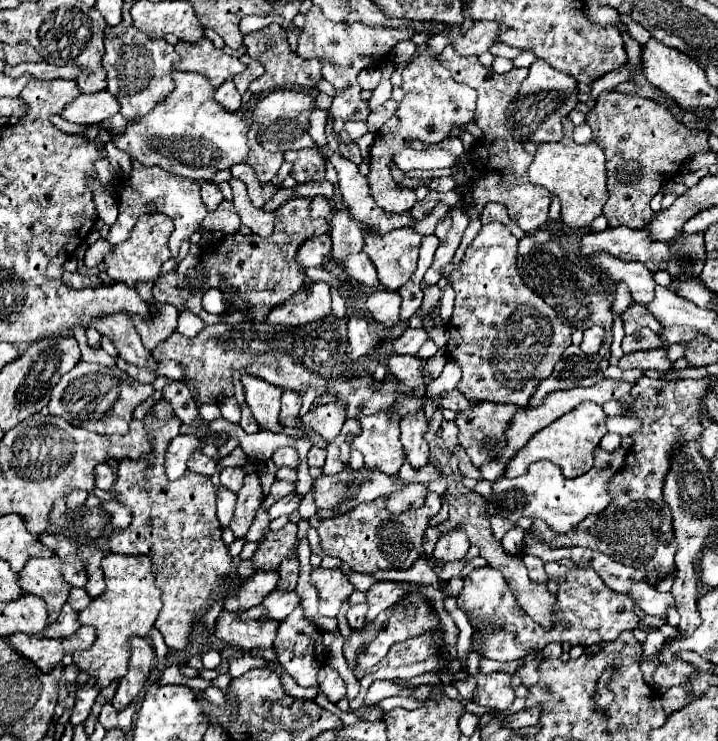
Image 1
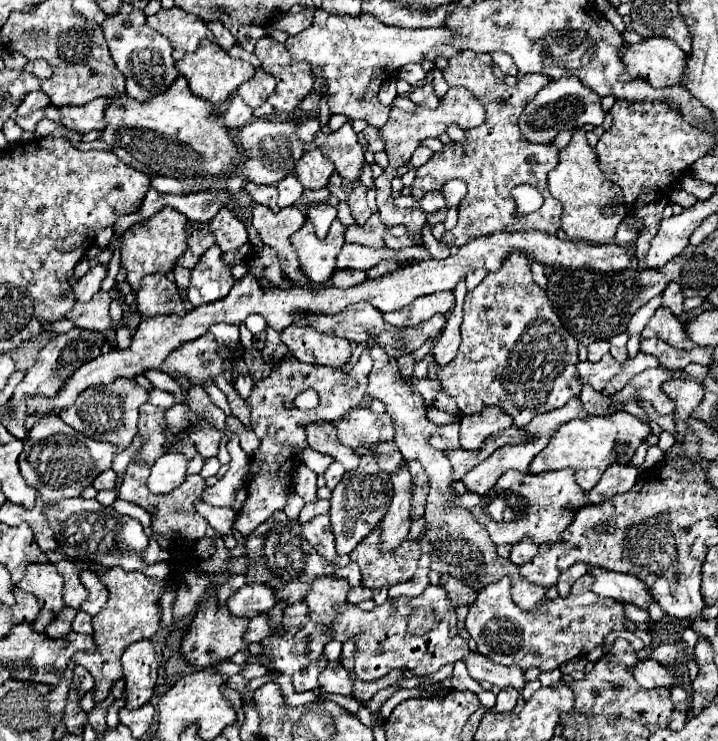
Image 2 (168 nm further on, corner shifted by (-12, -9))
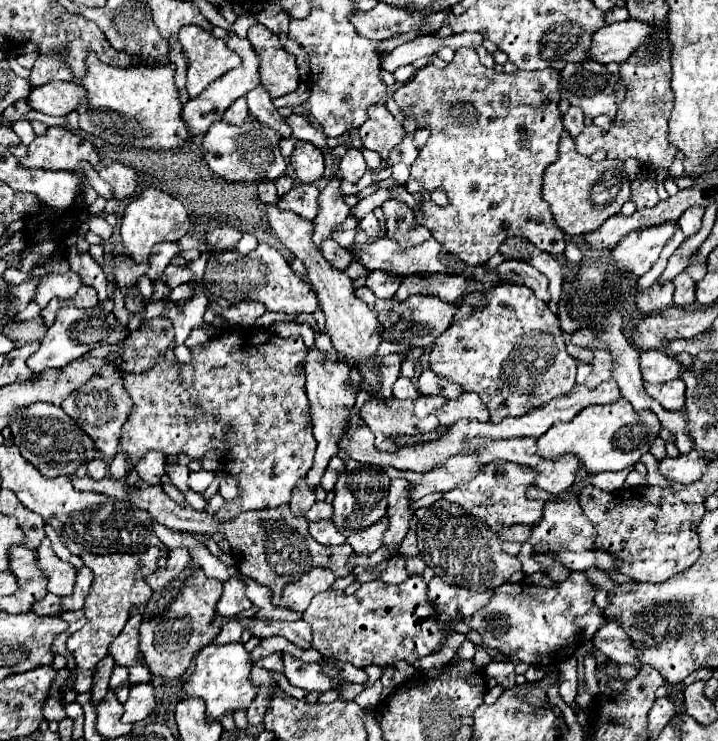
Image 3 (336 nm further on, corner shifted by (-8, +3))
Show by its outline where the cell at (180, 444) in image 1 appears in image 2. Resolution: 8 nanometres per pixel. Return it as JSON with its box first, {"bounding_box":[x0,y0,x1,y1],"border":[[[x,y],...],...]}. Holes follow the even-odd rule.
{"bounding_box":[148,452,190,494],"border":[[[168,452],[168,454],[160,456],[152,466],[152,472],[148,478],[148,488],[156,494],[172,492],[174,488],[178,488],[184,482],[188,464],[190,464],[190,460],[182,452]]]}

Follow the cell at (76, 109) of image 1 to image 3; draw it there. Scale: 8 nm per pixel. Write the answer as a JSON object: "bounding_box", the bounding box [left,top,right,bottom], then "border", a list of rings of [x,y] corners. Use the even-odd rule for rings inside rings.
{"bounding_box":[26,82,84,116],"border":[[[48,82],[40,88],[30,88],[26,102],[36,112],[66,116],[78,108],[84,96],[84,88],[78,82]]]}

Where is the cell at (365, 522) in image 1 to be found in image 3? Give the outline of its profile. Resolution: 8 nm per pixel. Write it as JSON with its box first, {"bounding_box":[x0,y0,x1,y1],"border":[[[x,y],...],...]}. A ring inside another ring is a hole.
{"bounding_box":[380,556,408,584],"border":[[[396,556],[396,558],[390,558],[388,562],[388,568],[382,572],[380,580],[386,582],[386,584],[400,584],[404,580],[408,580],[408,572],[406,572],[406,566],[404,566],[404,558]]]}

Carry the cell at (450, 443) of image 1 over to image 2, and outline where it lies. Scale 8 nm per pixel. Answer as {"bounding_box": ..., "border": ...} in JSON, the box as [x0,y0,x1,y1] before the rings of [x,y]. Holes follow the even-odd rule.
{"bounding_box":[430,424,460,450],"border":[[[448,424],[448,426],[438,426],[436,434],[430,438],[430,444],[438,450],[452,450],[458,448],[458,436],[460,436],[460,424]]]}

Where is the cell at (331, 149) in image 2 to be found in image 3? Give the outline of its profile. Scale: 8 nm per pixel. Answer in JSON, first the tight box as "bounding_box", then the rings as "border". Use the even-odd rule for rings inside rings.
{"bounding_box":[286,114,328,152],"border":[[[290,114],[290,116],[286,116],[286,122],[288,122],[288,126],[292,128],[292,136],[294,136],[296,140],[308,140],[308,142],[316,144],[322,152],[328,150],[324,132],[320,132],[318,128],[314,128],[306,118],[302,118],[300,114]]]}

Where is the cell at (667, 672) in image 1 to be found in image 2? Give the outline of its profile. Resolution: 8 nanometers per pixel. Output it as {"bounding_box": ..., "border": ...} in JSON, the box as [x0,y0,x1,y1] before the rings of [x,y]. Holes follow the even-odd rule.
{"bounding_box":[632,660,680,688],"border":[[[640,660],[638,666],[632,670],[636,682],[642,688],[674,688],[680,680],[678,672],[658,664],[656,660]]]}

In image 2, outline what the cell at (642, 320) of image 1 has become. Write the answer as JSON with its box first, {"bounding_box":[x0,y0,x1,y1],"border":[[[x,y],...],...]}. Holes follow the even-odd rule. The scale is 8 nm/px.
{"bounding_box":[642,308,696,350],"border":[[[658,308],[654,312],[650,322],[642,330],[642,338],[660,338],[666,344],[672,344],[674,348],[684,348],[684,350],[696,348],[696,344],[692,344],[690,336],[686,334],[686,324],[664,308]]]}

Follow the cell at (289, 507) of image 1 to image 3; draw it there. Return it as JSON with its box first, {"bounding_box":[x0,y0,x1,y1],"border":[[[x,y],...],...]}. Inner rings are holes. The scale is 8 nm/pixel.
{"bounding_box":[306,502,332,522],"border":[[[314,502],[314,506],[308,510],[306,518],[308,518],[310,522],[332,520],[332,504],[328,504],[328,502]]]}

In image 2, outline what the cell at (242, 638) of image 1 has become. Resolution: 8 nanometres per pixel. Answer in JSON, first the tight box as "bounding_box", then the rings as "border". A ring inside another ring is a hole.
{"bounding_box":[180,596,250,668],"border":[[[212,596],[196,612],[196,618],[194,618],[188,634],[184,634],[180,650],[188,662],[192,662],[200,668],[208,668],[216,662],[232,658],[238,652],[248,652],[250,644],[244,640],[244,632],[248,630],[248,624],[250,624],[248,618],[232,616],[228,612],[228,608],[218,608],[218,600],[216,600],[216,596]]]}

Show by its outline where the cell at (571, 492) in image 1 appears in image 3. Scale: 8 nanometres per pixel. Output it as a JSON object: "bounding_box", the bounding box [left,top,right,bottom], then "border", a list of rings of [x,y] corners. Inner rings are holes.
{"bounding_box":[442,462,544,532],"border":[[[490,462],[478,472],[470,482],[458,484],[456,488],[448,490],[442,494],[444,500],[460,504],[466,512],[482,518],[494,532],[500,532],[506,526],[512,524],[538,524],[542,518],[542,508],[544,502],[540,500],[528,500],[526,498],[526,488],[534,484],[534,470],[520,466],[516,462]]]}

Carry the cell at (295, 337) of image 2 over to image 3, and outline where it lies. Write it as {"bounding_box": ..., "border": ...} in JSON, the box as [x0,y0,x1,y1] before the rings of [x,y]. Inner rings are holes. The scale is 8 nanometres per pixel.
{"bounding_box":[306,348,356,488],"border":[[[314,348],[308,352],[306,358],[306,392],[308,392],[308,400],[310,400],[310,416],[312,416],[312,424],[314,424],[314,436],[318,442],[316,454],[314,454],[314,466],[310,468],[310,472],[306,474],[306,484],[310,488],[318,488],[324,468],[328,466],[328,460],[338,454],[338,442],[342,432],[346,432],[348,424],[350,424],[350,414],[354,408],[354,400],[356,400],[356,388],[350,388],[346,384],[350,376],[350,368],[344,364],[336,364],[332,362],[332,356]]]}

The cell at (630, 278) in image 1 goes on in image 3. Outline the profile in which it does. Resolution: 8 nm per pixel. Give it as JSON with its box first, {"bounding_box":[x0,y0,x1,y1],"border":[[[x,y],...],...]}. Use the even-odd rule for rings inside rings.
{"bounding_box":[674,274,696,308],"border":[[[678,274],[674,278],[674,304],[680,306],[680,308],[688,308],[692,304],[696,304],[696,282],[686,274]]]}

